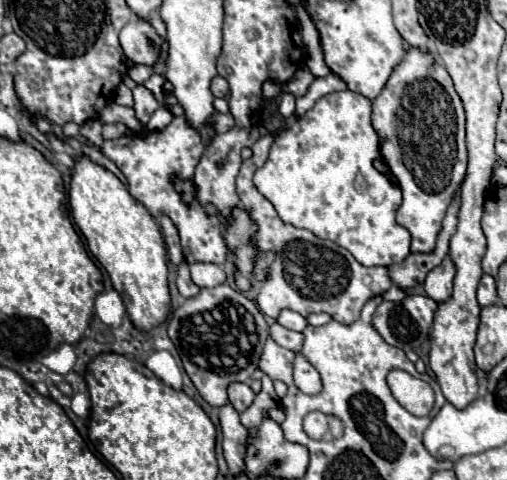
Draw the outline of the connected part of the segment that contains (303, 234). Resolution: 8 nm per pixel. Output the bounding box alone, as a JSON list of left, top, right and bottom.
[237,134,393,324]

